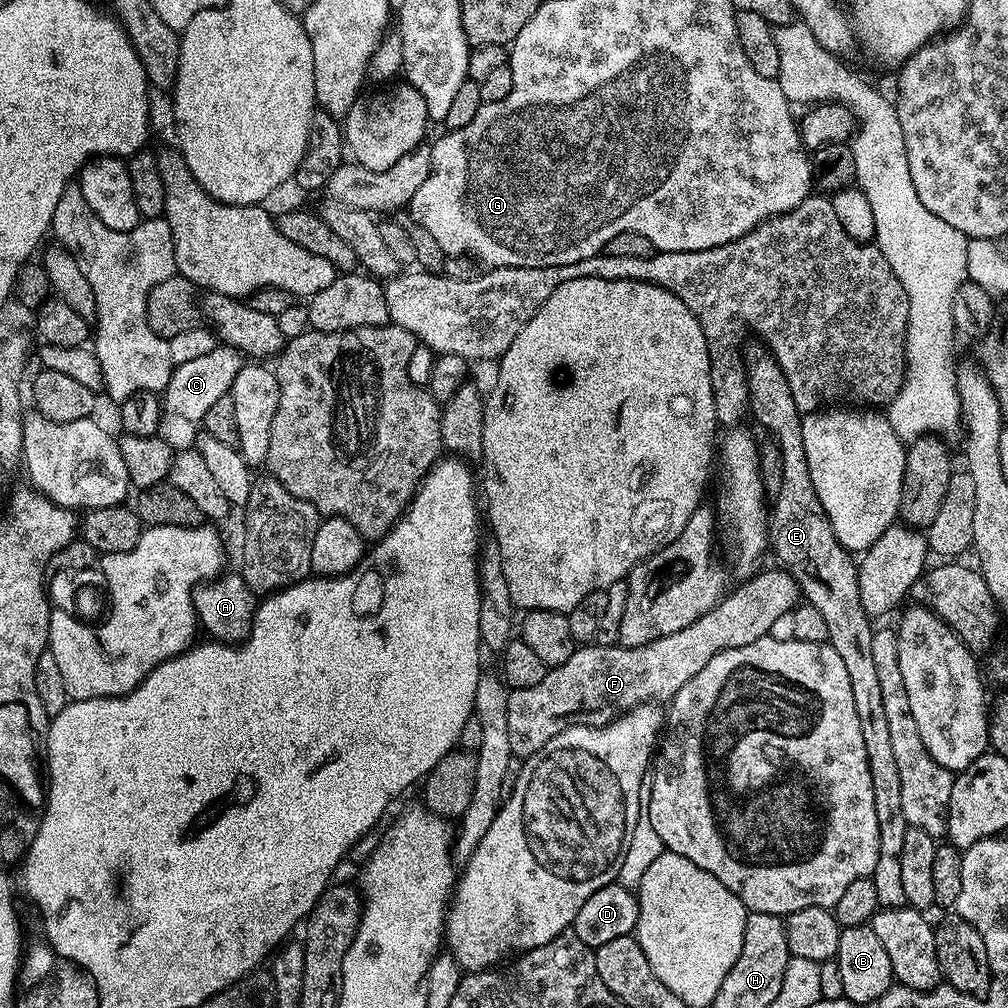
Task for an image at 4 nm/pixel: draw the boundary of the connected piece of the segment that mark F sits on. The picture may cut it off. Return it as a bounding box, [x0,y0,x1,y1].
[506,567,802,757]

